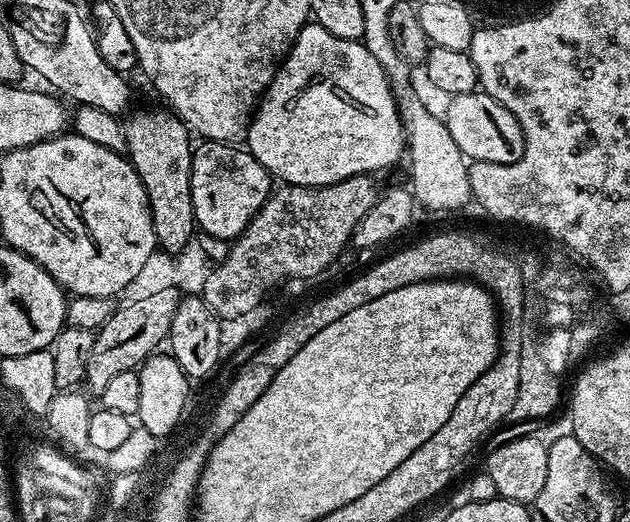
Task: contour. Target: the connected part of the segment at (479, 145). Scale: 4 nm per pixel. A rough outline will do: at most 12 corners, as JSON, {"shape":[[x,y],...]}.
{"shape":[[482,89],[447,100],[444,123],[472,163],[524,152],[522,125]]}

